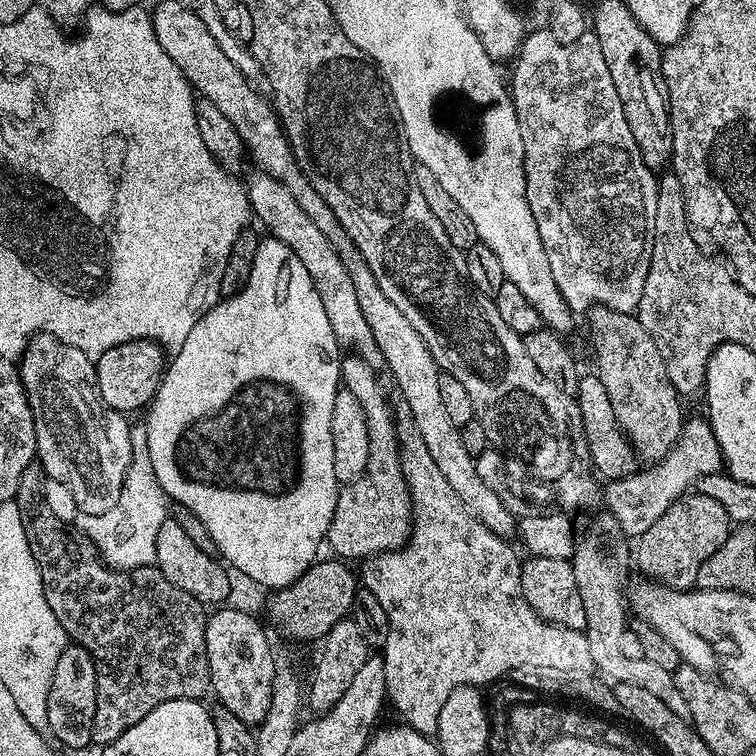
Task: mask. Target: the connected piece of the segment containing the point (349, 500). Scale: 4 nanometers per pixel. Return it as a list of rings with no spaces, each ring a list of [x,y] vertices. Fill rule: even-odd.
[[[348,354],[340,361],[342,387],[350,390],[366,414],[370,454],[364,473],[353,484],[345,484],[336,496],[334,518],[328,527],[327,547],[332,547],[341,561],[363,562],[382,552],[396,552],[412,533],[412,499],[400,465],[400,442],[396,438],[393,405],[384,397],[384,388],[376,377],[377,369],[362,357]]]

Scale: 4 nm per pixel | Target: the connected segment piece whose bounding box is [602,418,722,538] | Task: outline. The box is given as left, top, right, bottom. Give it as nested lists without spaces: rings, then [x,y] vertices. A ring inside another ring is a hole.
[[[688,418],[680,430],[678,442],[674,442],[672,449],[662,459],[645,467],[648,468],[645,472],[637,470],[621,480],[607,481],[608,489],[605,492],[603,489],[602,500],[604,498],[608,503],[607,511],[616,517],[618,526],[625,536],[638,538],[646,534],[646,530],[650,530],[650,526],[654,526],[654,522],[658,522],[658,518],[666,514],[666,510],[670,510],[676,499],[685,495],[703,476],[719,469],[721,464],[720,447],[707,419]]]

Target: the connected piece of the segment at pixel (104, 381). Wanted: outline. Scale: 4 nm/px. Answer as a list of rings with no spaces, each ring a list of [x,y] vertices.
[[[131,340],[114,346],[101,356],[95,357],[95,389],[100,394],[100,401],[115,412],[133,414],[147,409],[160,385],[160,377],[166,367],[165,349],[155,340]]]

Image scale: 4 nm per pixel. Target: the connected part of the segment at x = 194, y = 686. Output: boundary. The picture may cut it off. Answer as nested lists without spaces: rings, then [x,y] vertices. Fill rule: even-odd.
[[[36,462],[28,464],[26,468],[28,472],[22,470],[22,478],[18,482],[15,502],[18,514],[22,514],[26,542],[30,542],[30,554],[34,554],[34,562],[42,574],[46,602],[50,602],[50,610],[54,610],[54,618],[58,618],[69,641],[82,645],[94,658],[96,709],[92,744],[112,744],[122,734],[126,734],[130,726],[146,718],[150,710],[162,706],[162,702],[203,701],[204,695],[209,695],[212,687],[210,662],[206,654],[206,622],[209,613],[205,605],[200,604],[198,598],[190,598],[186,590],[178,590],[178,586],[165,578],[159,568],[110,568],[83,531],[72,526],[66,532],[52,528],[52,520],[44,520],[48,512],[44,512],[44,506],[40,508],[43,502],[36,504],[36,500],[32,500],[32,488],[36,488],[36,484],[44,485],[44,469]],[[56,556],[72,556],[72,560],[64,560],[64,568],[68,568],[72,576],[80,576],[72,588],[60,588],[60,600],[56,600]]]

